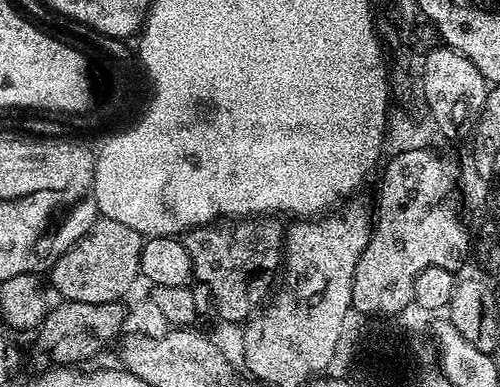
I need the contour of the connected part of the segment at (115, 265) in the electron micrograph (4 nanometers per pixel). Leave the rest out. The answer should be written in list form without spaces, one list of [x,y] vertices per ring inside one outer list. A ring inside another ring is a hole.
[[[105,217],[97,221],[56,260],[48,272],[49,286],[62,291],[61,298],[66,301],[85,303],[116,303],[130,291],[130,286],[140,279],[140,253],[144,237],[120,221]]]

